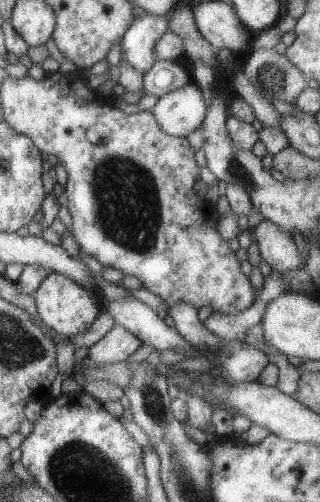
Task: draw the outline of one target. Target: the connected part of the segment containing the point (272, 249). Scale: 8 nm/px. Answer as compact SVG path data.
M261 221L251 231L251 240L257 242L259 256L271 266L273 272L287 272L303 265L292 236L271 221Z

